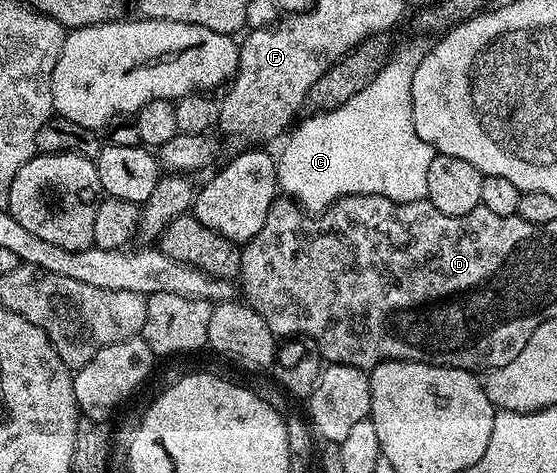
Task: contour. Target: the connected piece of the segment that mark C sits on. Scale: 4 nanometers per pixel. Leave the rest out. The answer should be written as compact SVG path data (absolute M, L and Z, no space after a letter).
M403 45L398 52L396 49L390 55L389 61L385 63L383 70L379 70L379 74L375 74L374 80L350 101L344 102L337 109L310 115L310 120L302 119L288 133L289 141L281 156L276 157L280 191L286 197L296 200L310 214L324 212L330 204L343 196L382 196L394 200L396 204L426 199L427 170L431 170L435 153L430 144L423 142L423 138L415 134L411 106L411 82L422 55L423 48L419 45Z

